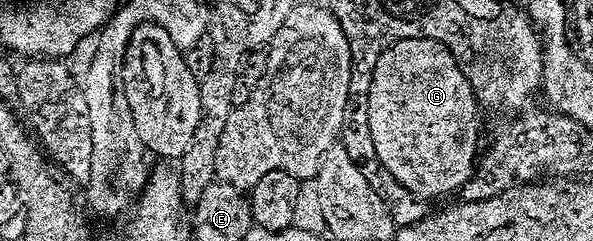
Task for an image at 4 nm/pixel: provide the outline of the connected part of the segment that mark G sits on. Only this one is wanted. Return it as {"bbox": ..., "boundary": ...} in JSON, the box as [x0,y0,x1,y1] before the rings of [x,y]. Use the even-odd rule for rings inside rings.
{"bbox":[364,37,480,199],"boundary":[[[415,37],[412,39],[402,39],[394,43],[376,61],[374,70],[374,80],[370,86],[370,97],[364,108],[364,114],[370,118],[370,139],[374,142],[374,151],[378,154],[378,159],[382,162],[382,167],[403,187],[406,191],[411,191],[414,195],[419,195],[422,199],[438,199],[441,195],[450,195],[461,192],[462,186],[473,177],[476,160],[480,155],[480,143],[478,147],[478,115],[480,108],[478,100],[474,97],[474,90],[470,87],[470,82],[464,77],[464,73],[458,68],[458,62],[452,58],[447,47],[439,43],[436,39],[429,37]]]}

